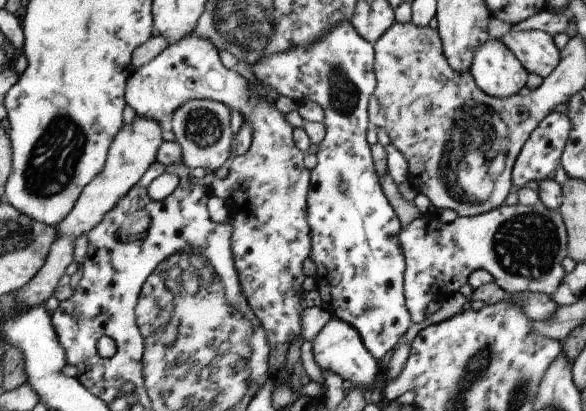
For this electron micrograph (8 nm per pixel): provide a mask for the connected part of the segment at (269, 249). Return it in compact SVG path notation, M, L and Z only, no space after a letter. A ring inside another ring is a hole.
M190 35L185 39L182 39L176 44L170 45L160 56L157 56L152 62L149 62L147 65L141 66L137 69L132 76L129 78L129 83L127 84L126 89L126 100L127 104L136 112L143 117L150 117L151 119L156 119L159 121L165 121L168 123L169 119L172 117L174 112L176 112L183 104L186 104L189 100L194 99L214 99L224 104L227 104L231 108L237 110L242 116L244 123L250 123L253 128L253 143L252 146L248 149L248 152L243 155L238 155L233 158L231 165L229 167L228 174L223 179L215 178L210 186L210 192L216 196L222 197L227 200L230 206L233 207L233 253L236 259L237 269L239 270L239 277L241 278L241 285L243 286L244 294L247 296L251 307L254 309L254 312L258 315L258 318L262 321L262 324L266 327L267 333L269 334L269 341L271 344L271 353L270 353L270 364L271 364L271 374L278 374L280 369L284 367L284 362L286 362L286 352L288 352L288 346L294 338L298 336L302 337L303 326L301 323L303 312L306 310L306 306L303 302L300 302L300 294L303 295L302 282L307 276L304 275L304 260L311 256L313 250L313 239L312 232L309 223L308 217L308 206L309 206L309 190L312 186L313 180L311 179L311 170L306 168L304 164L304 152L297 147L295 143L295 128L293 124L289 121L288 114L283 114L278 112L278 108L272 105L267 99L262 99L258 97L254 92L250 82L240 76L238 72L233 69L228 70L222 62L220 62L220 54L218 54L219 48L214 44L214 41L210 37L205 37L202 35Z

